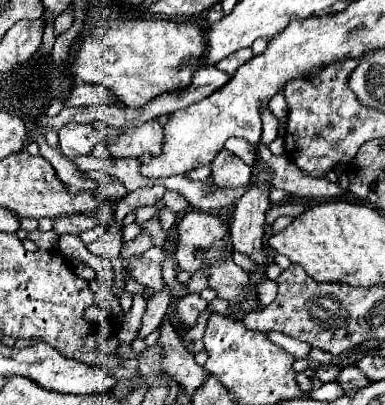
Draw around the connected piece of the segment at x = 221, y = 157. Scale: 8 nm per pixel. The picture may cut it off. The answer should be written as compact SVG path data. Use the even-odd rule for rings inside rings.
M223 149L211 163L211 175L219 187L239 189L249 183L251 167L245 165L239 157Z

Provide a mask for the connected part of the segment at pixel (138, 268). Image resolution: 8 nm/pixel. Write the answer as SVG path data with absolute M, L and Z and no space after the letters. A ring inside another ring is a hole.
M131 257L127 261L133 269L129 271L141 285L145 285L149 291L163 291L165 283L161 277L161 267L157 263L143 263L141 257Z

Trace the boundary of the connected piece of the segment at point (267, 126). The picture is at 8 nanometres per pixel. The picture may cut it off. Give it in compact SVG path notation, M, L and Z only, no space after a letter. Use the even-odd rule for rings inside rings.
M263 107L261 119L263 119L263 135L261 135L261 143L271 145L271 141L275 141L275 137L277 137L279 123L277 123L277 119L271 115L269 107Z

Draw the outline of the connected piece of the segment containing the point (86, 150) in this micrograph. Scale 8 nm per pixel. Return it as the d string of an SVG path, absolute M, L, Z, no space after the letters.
M69 123L63 129L59 129L59 149L65 157L89 155L91 149L104 139L105 135L96 130L93 125Z

